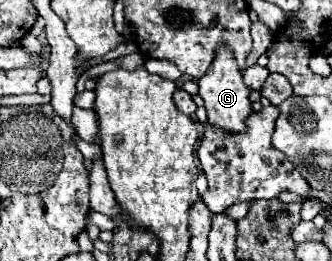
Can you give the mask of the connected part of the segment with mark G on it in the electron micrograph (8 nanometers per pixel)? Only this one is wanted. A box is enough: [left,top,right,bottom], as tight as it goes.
[198,47,252,133]

